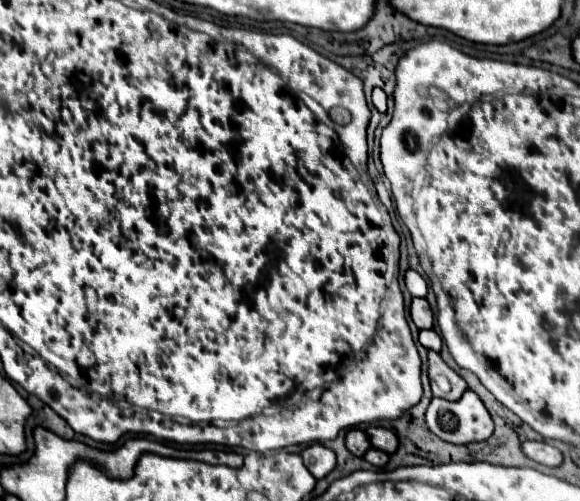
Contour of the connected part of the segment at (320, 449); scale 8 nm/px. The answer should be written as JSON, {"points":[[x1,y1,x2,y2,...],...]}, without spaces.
{"points":[[314,443,310,447,306,447,302,451,302,459,304,459,304,465,306,469,316,477,316,479,322,479,326,477,334,465,336,465,336,455,332,449,324,447,322,443]]}

